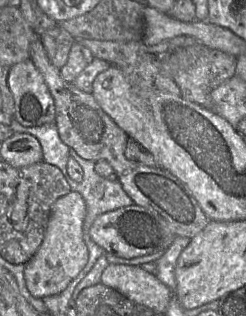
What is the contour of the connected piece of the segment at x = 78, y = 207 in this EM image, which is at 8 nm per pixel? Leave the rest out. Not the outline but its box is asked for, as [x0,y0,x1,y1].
[24,192,88,299]

